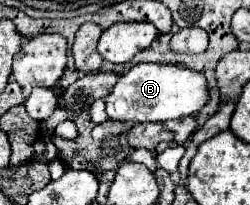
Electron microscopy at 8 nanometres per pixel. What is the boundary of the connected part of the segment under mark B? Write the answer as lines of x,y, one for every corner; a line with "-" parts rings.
135,64
129,72
121,74
117,84
105,98
107,116
125,122
165,122
181,116
197,114
207,102
207,80
189,68
171,64

